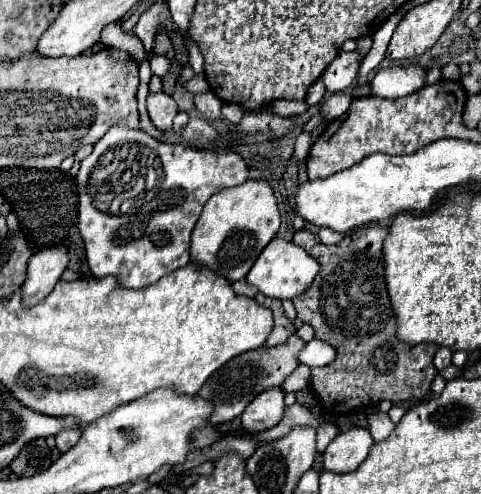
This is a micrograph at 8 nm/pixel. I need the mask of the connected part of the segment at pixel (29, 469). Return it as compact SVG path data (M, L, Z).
M45 439L31 441L23 451L17 461L9 467L17 477L31 477L33 473L41 473L51 465L51 449L47 447Z

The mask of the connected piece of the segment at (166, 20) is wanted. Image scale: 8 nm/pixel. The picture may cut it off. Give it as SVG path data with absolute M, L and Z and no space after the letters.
M157 1L149 11L145 11L141 15L141 19L137 21L135 25L135 35L139 39L143 39L143 47L147 53L151 53L153 49L153 39L155 39L155 33L160 29L166 29L167 31L172 31L179 33L179 29L173 23L169 7L165 5L165 1Z

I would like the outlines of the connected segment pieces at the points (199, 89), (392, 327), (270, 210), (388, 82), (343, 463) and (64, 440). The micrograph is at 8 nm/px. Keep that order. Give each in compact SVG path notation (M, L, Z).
M199 73L199 75L195 75L191 81L187 81L185 87L187 87L191 93L207 93L207 91L211 91L211 89L209 89L209 83L207 83L207 79L205 79L203 73Z
M361 227L337 245L315 241L315 235L307 229L297 231L293 237L293 243L301 245L321 265L311 289L295 297L293 305L297 317L315 329L315 337L337 349L337 359L331 365L311 369L311 387L321 403L337 413L383 399L391 403L423 401L431 395L431 381L437 375L433 365L435 345L413 347L397 337L397 317L385 283L383 241L387 235L385 227Z
M247 179L241 185L221 189L203 207L191 237L191 261L205 265L229 281L243 279L265 245L281 225L279 207L271 185L265 179Z
M409 65L409 67L387 67L375 73L371 79L371 95L381 99L399 99L411 93L417 93L425 85L427 77L425 67Z
M355 427L339 433L323 453L323 469L333 473L355 471L369 455L373 447L371 433L363 427Z
M65 429L55 439L57 439L57 449L61 453L65 453L65 451L69 451L75 445L75 429Z

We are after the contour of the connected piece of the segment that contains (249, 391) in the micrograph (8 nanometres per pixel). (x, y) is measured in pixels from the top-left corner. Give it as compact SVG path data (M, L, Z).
M299 335L289 337L289 341L277 345L277 347L259 347L255 351L247 351L239 357L235 357L233 361L225 363L225 367L221 367L217 373L213 373L213 377L209 377L209 381L201 387L201 391L197 393L199 397L205 397L209 401L213 401L215 405L215 413L211 417L211 423L225 423L231 421L235 417L239 417L243 413L243 409L265 389L271 387L281 387L283 381L299 367L297 361L297 353L305 347L305 341Z

